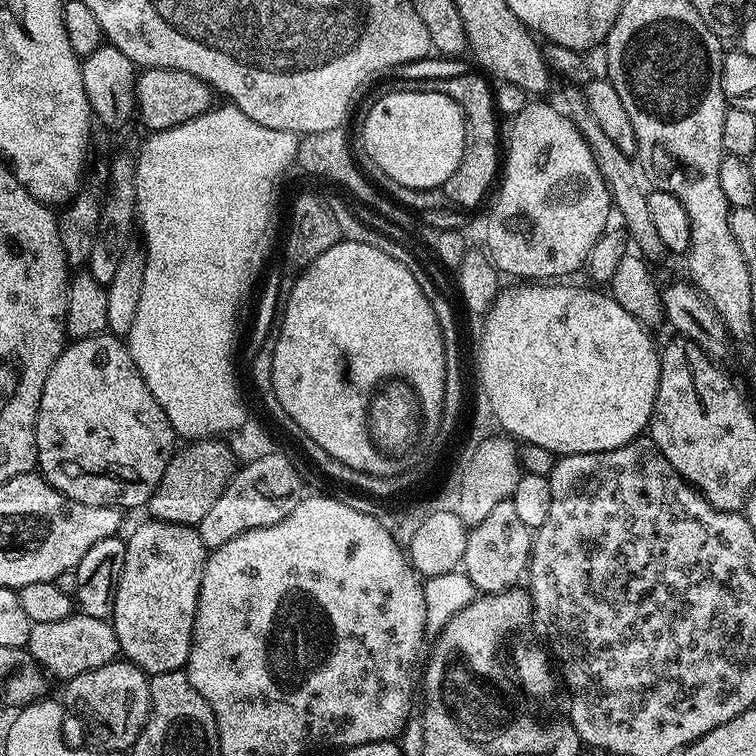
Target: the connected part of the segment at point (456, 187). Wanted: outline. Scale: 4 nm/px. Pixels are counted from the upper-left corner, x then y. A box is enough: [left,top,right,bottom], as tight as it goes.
[428,72,502,208]

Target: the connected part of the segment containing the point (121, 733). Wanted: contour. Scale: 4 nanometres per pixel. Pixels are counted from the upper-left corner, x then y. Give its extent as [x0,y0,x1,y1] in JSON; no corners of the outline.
[62,658,150,752]

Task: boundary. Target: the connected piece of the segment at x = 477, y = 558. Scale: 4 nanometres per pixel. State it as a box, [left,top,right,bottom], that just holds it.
[462,498,533,593]

